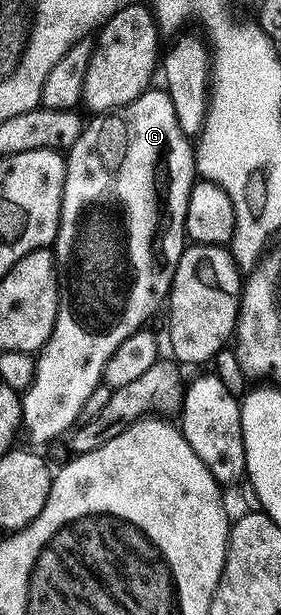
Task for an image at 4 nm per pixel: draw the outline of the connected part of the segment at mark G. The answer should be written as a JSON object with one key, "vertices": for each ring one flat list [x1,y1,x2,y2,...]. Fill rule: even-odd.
{"vertices":[[148,89,144,91,132,103,118,108,108,117,95,117,92,123,88,122,83,130,80,131,79,139,70,147,65,155,67,180,63,182,63,194,72,199,73,202,79,203,79,207,83,212,79,215,79,232,75,235,75,280,71,283,71,296,68,299,66,296,65,305,60,306,59,316,55,322,53,333,49,337,49,341,38,352,35,361,35,377,21,395,21,406,23,409,22,426,39,443,47,443,50,439,57,438,58,435,64,434,63,436,66,436,80,422,86,399,100,385,103,371,106,369,106,363,113,357,114,351,131,334,146,328,151,323,149,322,151,314,162,303,164,306,165,300,171,294,171,282,177,273,179,259,185,250,185,228,187,225,189,197,191,196,192,187,197,182,195,174,195,149,188,132,184,131,182,124,179,123,178,113,172,96,166,90,165,92,155,90]]}

